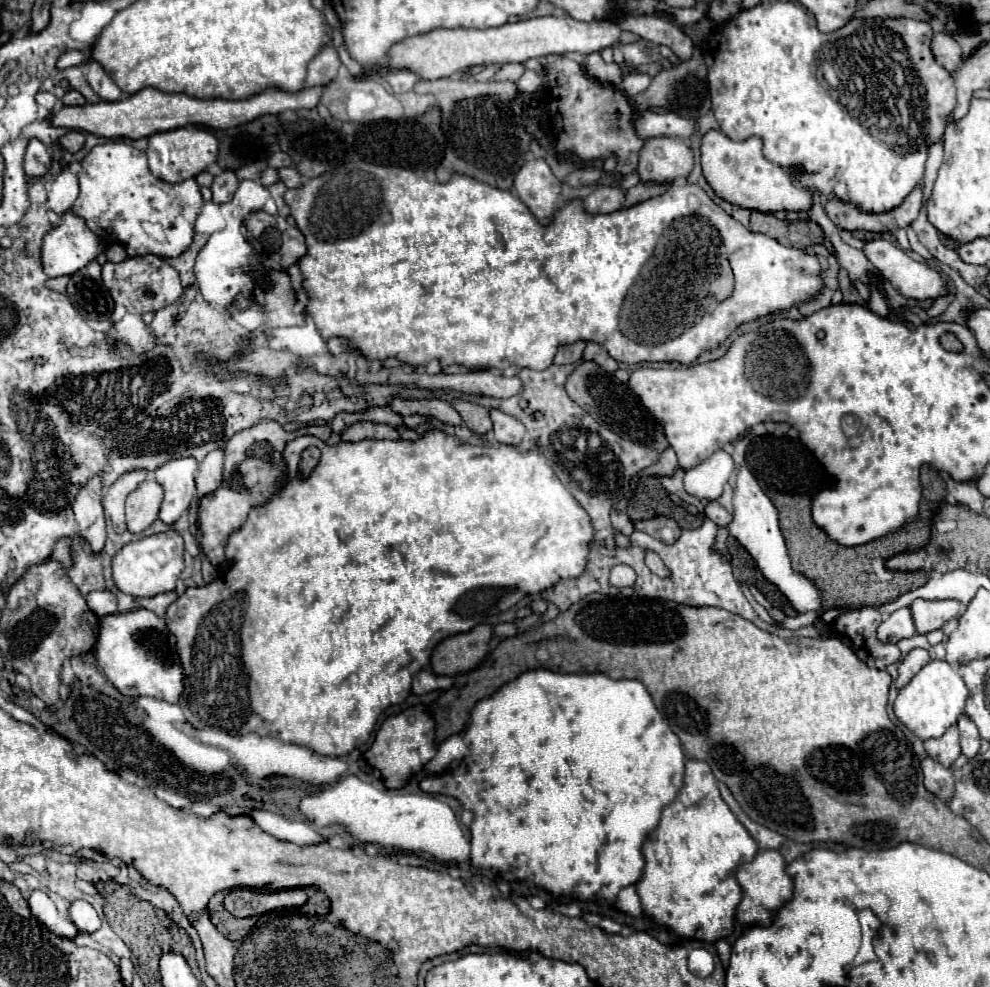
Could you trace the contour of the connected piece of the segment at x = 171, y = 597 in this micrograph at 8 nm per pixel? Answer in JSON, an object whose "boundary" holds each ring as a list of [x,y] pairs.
{"boundary":[[[173,591],[173,593],[161,593],[161,595],[155,595],[155,597],[149,597],[149,599],[137,599],[139,601],[139,605],[141,607],[145,607],[145,609],[149,609],[149,611],[153,611],[155,615],[165,615],[165,611],[167,611],[167,607],[177,599],[179,595]]]}

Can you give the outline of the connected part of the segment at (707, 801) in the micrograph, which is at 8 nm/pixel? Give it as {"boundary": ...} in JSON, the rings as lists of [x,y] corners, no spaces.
{"boundary":[[[687,757],[683,785],[671,805],[663,807],[657,831],[651,833],[643,845],[645,869],[641,879],[635,883],[637,895],[641,897],[645,913],[659,925],[671,927],[675,933],[687,939],[715,943],[733,931],[735,909],[741,901],[741,887],[735,879],[735,869],[747,863],[757,853],[757,843],[745,831],[745,827],[729,811],[717,789],[717,779],[705,761]]]}

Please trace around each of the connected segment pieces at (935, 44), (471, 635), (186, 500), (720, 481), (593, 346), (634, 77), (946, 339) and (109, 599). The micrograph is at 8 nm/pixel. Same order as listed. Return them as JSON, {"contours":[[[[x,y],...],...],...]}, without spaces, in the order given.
{"contours":[[[[935,33],[933,35],[933,41],[931,41],[931,51],[933,51],[933,57],[935,61],[947,69],[947,71],[955,71],[957,65],[961,63],[961,49],[959,49],[959,43],[945,35],[945,33]]],[[[487,623],[475,629],[443,639],[431,655],[431,671],[437,675],[455,675],[475,669],[489,651],[493,627]]],[[[193,457],[171,459],[153,471],[155,481],[163,487],[165,499],[159,519],[167,525],[175,523],[183,511],[187,511],[195,497],[195,471],[197,461]]],[[[715,451],[705,463],[685,471],[685,491],[693,497],[715,501],[721,497],[725,483],[733,471],[733,459],[729,453]]],[[[589,343],[589,345],[585,347],[583,359],[585,359],[585,361],[595,361],[595,363],[597,363],[601,369],[605,369],[607,373],[613,373],[613,371],[619,367],[617,361],[611,359],[597,343]]],[[[631,74],[626,76],[621,83],[621,90],[629,97],[647,89],[652,78],[647,74]]],[[[946,333],[940,339],[941,345],[944,349],[951,352],[961,352],[963,350],[963,345],[961,342],[951,333]]],[[[91,591],[85,595],[85,601],[87,601],[89,609],[99,617],[117,613],[117,599],[109,591]]]]}

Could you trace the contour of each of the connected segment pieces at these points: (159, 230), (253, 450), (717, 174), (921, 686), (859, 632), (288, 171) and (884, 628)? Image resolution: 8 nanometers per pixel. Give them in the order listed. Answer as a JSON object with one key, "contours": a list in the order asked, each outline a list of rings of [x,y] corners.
{"contours":[[[[107,141],[89,151],[81,161],[79,171],[79,197],[71,211],[81,215],[93,233],[97,233],[105,243],[121,243],[131,257],[137,255],[157,255],[157,257],[177,257],[185,253],[195,237],[193,225],[201,211],[203,197],[195,179],[185,179],[181,183],[167,183],[151,175],[145,165],[145,153],[123,141]]],[[[261,419],[257,425],[243,429],[235,433],[227,447],[225,447],[225,469],[223,469],[223,481],[217,491],[201,497],[199,503],[199,531],[201,531],[201,549],[207,555],[207,559],[219,567],[225,563],[225,543],[229,535],[241,527],[241,523],[247,519],[247,513],[255,505],[263,505],[271,499],[271,495],[277,489],[279,477],[285,475],[285,463],[283,463],[283,447],[287,441],[297,439],[301,435],[315,435],[319,439],[327,439],[331,435],[329,425],[309,425],[303,429],[297,429],[293,433],[287,433],[277,421]]],[[[707,131],[701,141],[701,165],[707,183],[713,187],[717,197],[763,213],[775,211],[809,211],[813,207],[813,191],[797,187],[795,179],[801,175],[799,169],[785,169],[763,157],[759,151],[761,143],[757,137],[745,143],[735,143],[721,131]]],[[[929,661],[913,679],[909,685],[905,685],[897,699],[895,699],[895,715],[897,719],[913,731],[919,739],[933,739],[941,737],[951,725],[957,723],[957,719],[965,713],[965,699],[969,691],[959,677],[959,673],[947,663],[947,661]]],[[[863,607],[857,611],[847,611],[835,619],[835,629],[847,635],[853,643],[857,655],[863,647],[863,631],[869,631],[869,625],[879,625],[879,611],[875,607]]],[[[283,167],[283,169],[279,169],[279,179],[287,187],[299,187],[303,183],[303,179],[301,179],[301,175],[297,175],[295,167]]],[[[903,607],[895,613],[889,615],[889,619],[885,619],[881,625],[879,625],[879,631],[877,631],[877,637],[881,641],[887,641],[887,643],[897,643],[905,637],[913,637],[917,635],[915,631],[915,623],[913,623],[913,615],[911,615],[911,609],[909,607]]]]}

